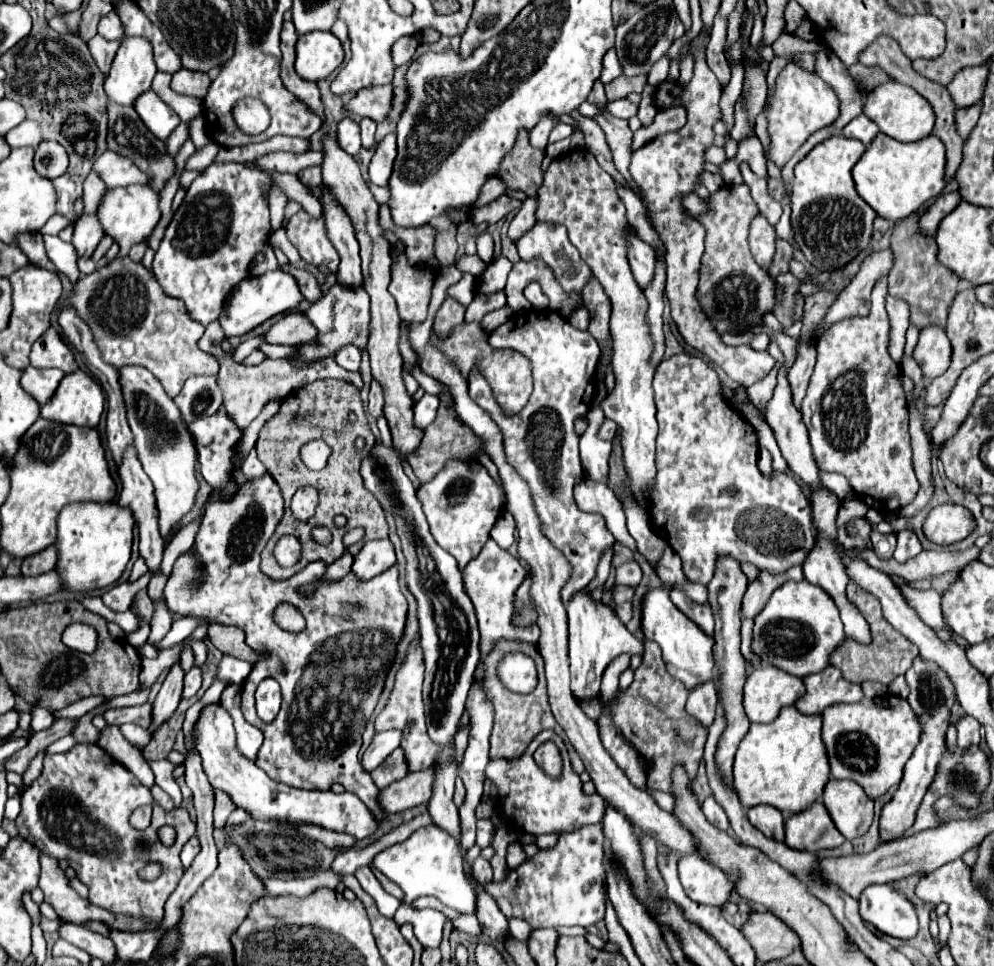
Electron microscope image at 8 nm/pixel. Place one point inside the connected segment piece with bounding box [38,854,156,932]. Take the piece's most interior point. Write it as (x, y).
(53, 883)

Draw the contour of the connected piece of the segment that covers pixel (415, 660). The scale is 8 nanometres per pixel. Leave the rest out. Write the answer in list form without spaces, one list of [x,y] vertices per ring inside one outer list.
[[[412,644],[408,650],[406,660],[402,662],[398,674],[396,674],[396,686],[390,694],[390,700],[386,708],[376,718],[376,732],[398,728],[402,730],[402,748],[406,752],[406,760],[412,772],[416,770],[428,770],[434,762],[434,756],[440,752],[440,746],[436,746],[428,734],[426,734],[426,711],[422,699],[422,685],[424,681],[424,655],[420,644]]]

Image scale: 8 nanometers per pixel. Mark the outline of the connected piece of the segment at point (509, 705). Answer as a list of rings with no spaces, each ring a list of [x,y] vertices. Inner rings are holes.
[[[500,640],[494,650],[480,662],[482,668],[484,668],[484,676],[482,680],[478,680],[480,688],[486,692],[486,696],[490,698],[492,706],[494,706],[494,726],[492,726],[492,736],[490,736],[490,758],[516,758],[520,756],[526,746],[530,744],[530,740],[538,734],[538,730],[546,730],[546,728],[552,728],[554,732],[558,732],[566,746],[568,746],[568,752],[570,752],[570,760],[572,760],[572,768],[580,774],[584,770],[582,766],[582,760],[578,758],[578,752],[574,750],[574,746],[570,744],[570,740],[566,738],[566,732],[558,726],[558,722],[554,720],[554,714],[550,710],[550,702],[548,702],[548,692],[546,692],[546,678],[544,678],[544,658],[542,654],[538,652],[538,646],[536,644],[528,644],[528,642],[522,642],[522,640]],[[516,644],[516,650],[518,652],[524,652],[524,654],[530,654],[536,662],[536,668],[538,668],[538,686],[534,692],[530,694],[512,694],[508,692],[496,678],[496,658],[502,656],[502,652],[506,648],[512,648]]]

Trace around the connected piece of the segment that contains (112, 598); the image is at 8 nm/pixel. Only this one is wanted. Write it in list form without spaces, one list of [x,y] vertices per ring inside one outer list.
[[[147,571],[144,576],[140,576],[140,580],[136,580],[136,582],[122,582],[122,584],[118,584],[118,586],[110,588],[108,592],[102,594],[102,602],[104,602],[110,610],[114,610],[114,612],[126,612],[126,610],[130,608],[130,602],[132,602],[132,598],[134,598],[134,594],[136,594],[140,588],[148,586],[152,575],[153,573],[151,571]]]

